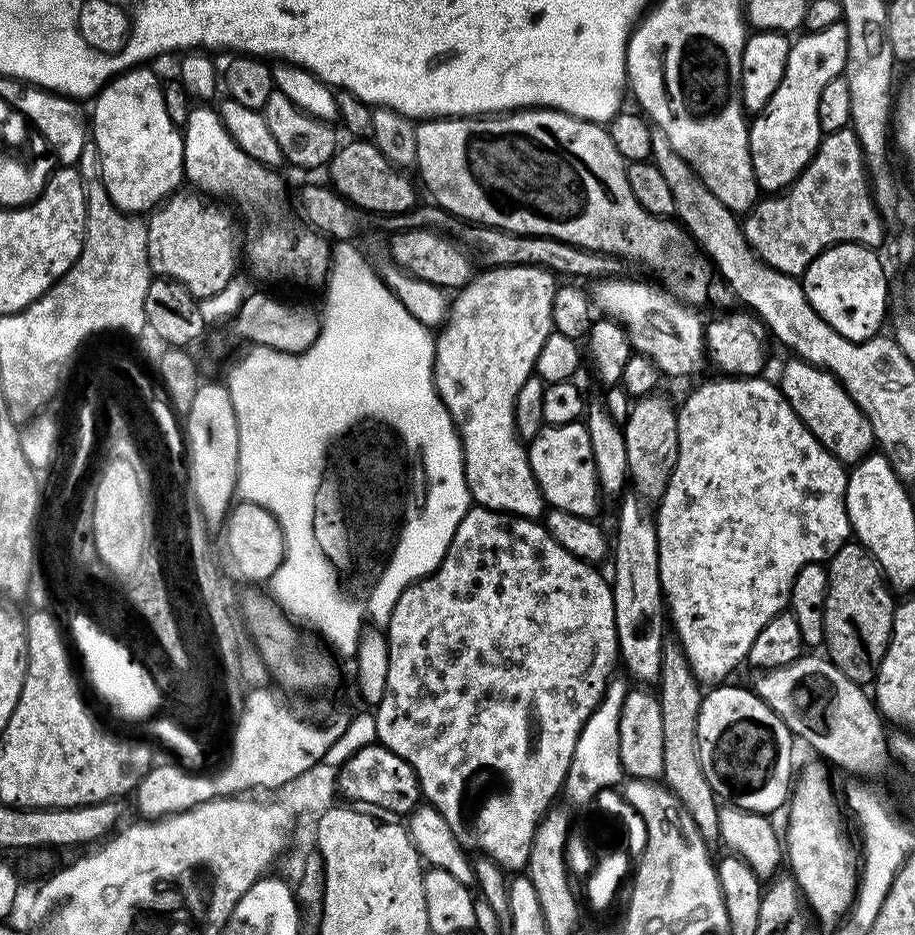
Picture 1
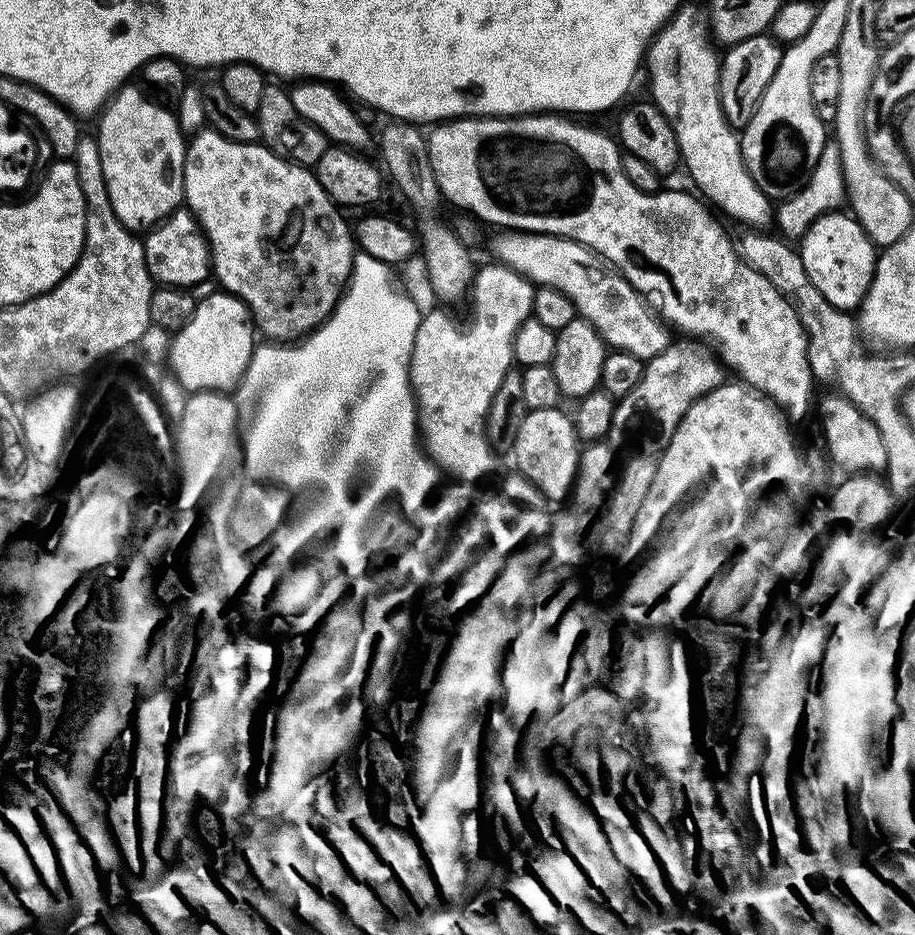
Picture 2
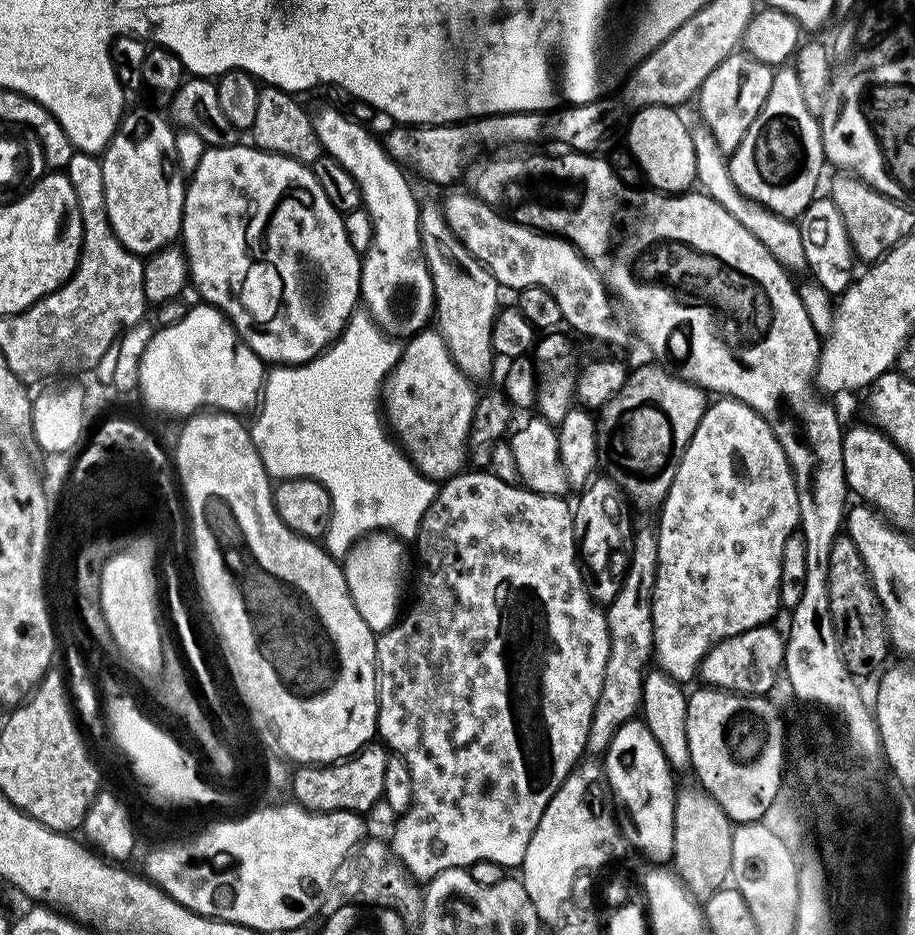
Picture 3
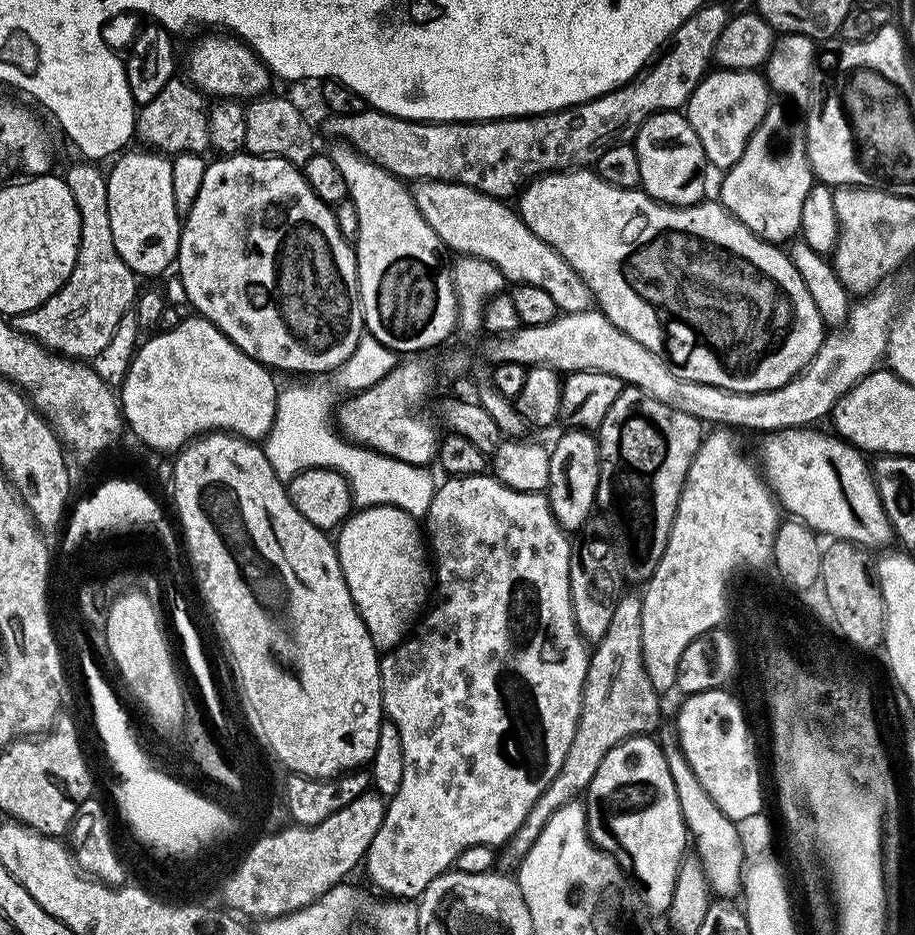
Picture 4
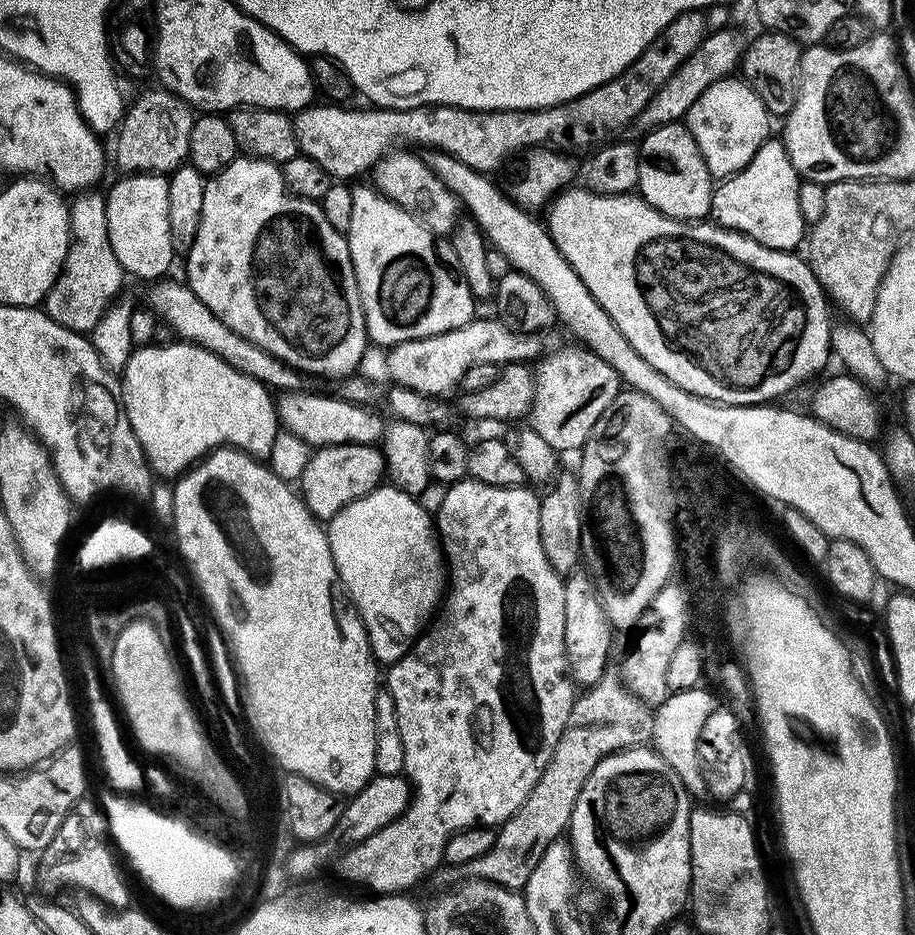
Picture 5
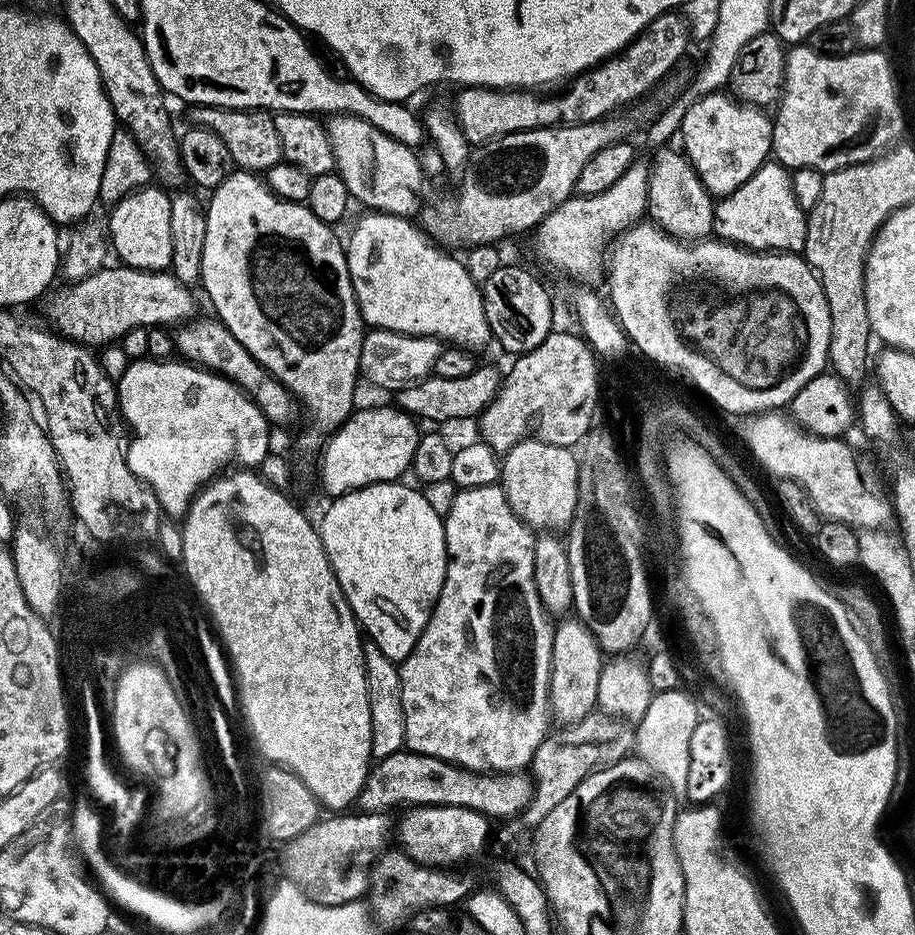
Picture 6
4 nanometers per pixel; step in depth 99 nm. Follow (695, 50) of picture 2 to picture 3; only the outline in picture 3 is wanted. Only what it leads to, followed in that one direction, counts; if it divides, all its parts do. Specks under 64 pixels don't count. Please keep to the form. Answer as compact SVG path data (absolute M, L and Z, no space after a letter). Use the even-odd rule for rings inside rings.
M703 126L693 127L692 141L696 155L696 178L699 187L710 198L714 198L714 202L721 204L731 216L738 218L738 222L742 222L742 226L746 226L746 230L750 230L750 234L754 234L754 238L758 238L758 242L762 242L762 246L766 246L766 250L770 250L770 254L774 254L774 258L783 268L794 274L802 270L804 272L808 268L808 264L802 246L799 223L787 216L774 214L769 208L763 208L760 204L748 200L741 194L738 186L734 186L734 182L730 178L729 157L718 146L718 142L714 142L714 138L707 128Z

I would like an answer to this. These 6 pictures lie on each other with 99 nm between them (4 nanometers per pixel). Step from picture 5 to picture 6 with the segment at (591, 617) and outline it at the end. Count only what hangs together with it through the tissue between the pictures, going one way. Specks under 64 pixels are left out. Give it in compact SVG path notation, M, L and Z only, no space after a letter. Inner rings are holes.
M564 618L555 625L552 633L550 706L552 720L557 725L573 724L597 711L598 678L602 674L605 663L605 657L600 647L596 645L596 639L579 620Z

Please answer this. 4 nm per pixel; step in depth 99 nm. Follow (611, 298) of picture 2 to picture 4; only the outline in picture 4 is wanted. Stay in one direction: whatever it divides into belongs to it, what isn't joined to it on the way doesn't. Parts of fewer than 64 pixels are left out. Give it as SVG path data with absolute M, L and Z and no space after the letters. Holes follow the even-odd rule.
M418 180L411 185L410 191L422 218L426 218L426 222L430 222L430 230L434 230L434 234L438 234L441 245L449 253L477 256L486 262L494 262L494 266L498 266L498 270L502 270L504 279L509 285L529 284L538 286L538 290L546 290L546 294L550 294L550 298L554 298L556 307L561 313L587 312L593 307L592 291L586 286L583 278L573 270L570 262L566 262L566 258L558 255L549 244L542 242L542 238L535 236L524 225L519 215L513 209L511 212L504 205L507 203L503 199L488 196L465 184L455 184L445 182L445 180Z

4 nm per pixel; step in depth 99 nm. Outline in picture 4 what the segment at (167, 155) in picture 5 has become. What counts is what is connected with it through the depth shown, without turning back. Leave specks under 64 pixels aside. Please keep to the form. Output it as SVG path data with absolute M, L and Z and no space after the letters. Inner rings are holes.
M184 78L166 82L158 98L146 102L136 114L136 136L141 145L161 154L178 152L207 153L210 148L209 101L203 92ZM181 79L181 80L180 80Z

